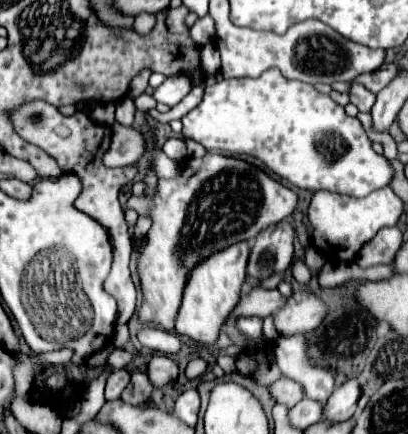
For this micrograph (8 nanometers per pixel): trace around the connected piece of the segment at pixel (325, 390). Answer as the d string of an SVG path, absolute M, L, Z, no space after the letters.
M303 335L277 337L273 341L273 351L275 365L281 369L281 373L299 381L309 399L315 399L319 403L325 403L329 399L335 387L333 374L309 363Z

